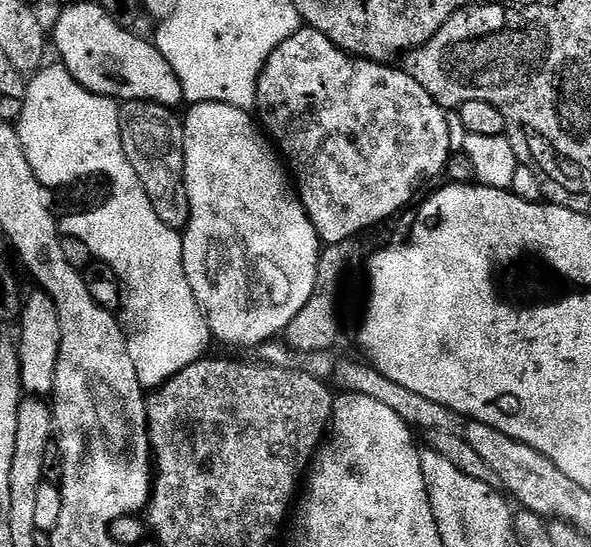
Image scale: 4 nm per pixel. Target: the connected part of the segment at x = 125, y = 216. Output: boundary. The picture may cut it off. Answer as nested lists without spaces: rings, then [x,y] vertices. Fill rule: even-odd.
[[[44,66],[34,73],[27,84],[27,96],[22,102],[23,112],[19,115],[17,121],[17,131],[21,138],[21,146],[25,150],[25,158],[29,158],[29,166],[33,166],[33,174],[37,174],[37,178],[44,186],[52,190],[58,190],[58,188],[65,187],[66,184],[75,184],[78,180],[85,179],[86,176],[108,176],[111,179],[111,197],[100,208],[95,208],[92,212],[79,212],[76,216],[62,217],[61,232],[63,236],[81,238],[81,242],[85,242],[85,246],[89,246],[92,257],[98,263],[108,264],[113,266],[113,270],[117,270],[119,280],[125,289],[125,299],[121,305],[121,320],[127,331],[127,345],[129,346],[129,358],[133,358],[133,370],[137,370],[137,378],[144,390],[159,388],[164,382],[174,378],[181,370],[185,370],[189,365],[196,364],[197,361],[204,359],[206,352],[203,351],[206,350],[207,343],[212,343],[213,337],[211,329],[207,327],[207,321],[203,319],[203,311],[199,309],[193,298],[193,286],[189,286],[189,278],[185,278],[183,237],[176,229],[165,226],[165,222],[161,222],[161,218],[157,218],[157,210],[153,210],[153,202],[149,202],[137,174],[133,174],[133,166],[129,166],[129,158],[125,158],[125,150],[121,146],[121,126],[119,125],[120,105],[110,96],[98,96],[82,88],[62,66],[56,66],[56,68]]]

